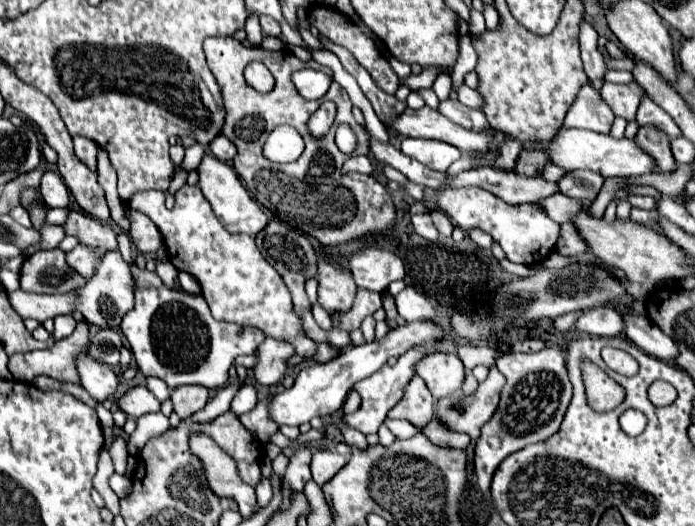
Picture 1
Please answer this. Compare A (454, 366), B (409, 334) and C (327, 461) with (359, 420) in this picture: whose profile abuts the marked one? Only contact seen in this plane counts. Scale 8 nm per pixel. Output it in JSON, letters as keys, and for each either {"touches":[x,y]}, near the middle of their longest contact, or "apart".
{"A":{"touches":[431,353]},"B":{"touches":[419,345]},"C":"apart"}

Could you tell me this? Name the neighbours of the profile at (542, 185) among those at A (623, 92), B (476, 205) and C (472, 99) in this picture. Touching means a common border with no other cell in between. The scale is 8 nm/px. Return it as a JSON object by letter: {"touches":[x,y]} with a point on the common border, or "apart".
{"A":"apart","B":{"touches":[495,194]},"C":"apart"}

